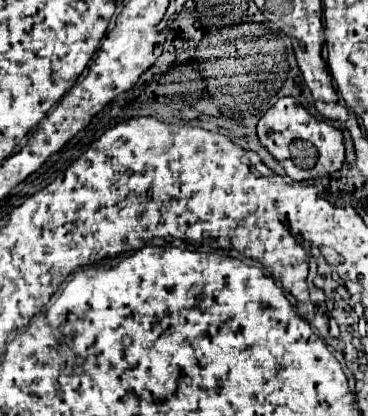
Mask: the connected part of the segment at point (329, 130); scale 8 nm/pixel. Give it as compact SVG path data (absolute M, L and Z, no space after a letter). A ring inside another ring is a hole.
M282 97L278 99L258 121L258 137L260 137L260 143L280 161L280 163L288 163L288 165L282 165L286 169L286 175L294 181L304 181L304 179L314 179L314 177L322 177L322 175L328 175L328 173L334 173L342 167L344 163L344 143L342 143L342 131L328 125L326 121L320 121L316 117L312 117L296 99L292 97ZM292 139L306 139L310 141L316 149L318 149L318 161L312 169L298 169L292 161L290 161L290 155L288 155L288 143Z

